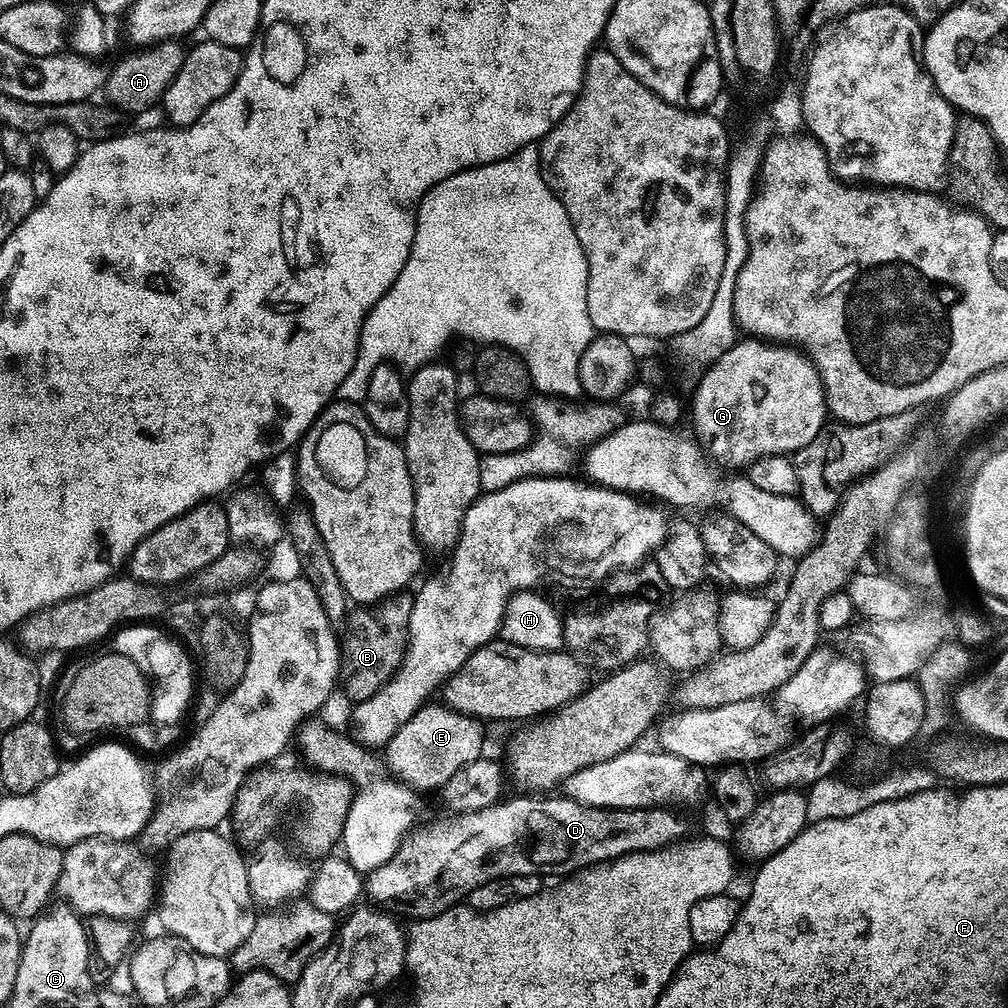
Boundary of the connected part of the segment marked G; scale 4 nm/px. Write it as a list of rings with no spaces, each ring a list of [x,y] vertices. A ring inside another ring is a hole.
[[[759,338],[741,339],[730,350],[726,350],[726,354],[722,354],[722,358],[718,358],[718,362],[711,364],[707,372],[704,373],[704,377],[700,380],[700,385],[695,392],[691,393],[690,400],[692,400],[692,424],[696,427],[695,439],[699,441],[703,451],[709,457],[712,455],[718,463],[725,464],[728,468],[744,470],[747,469],[749,464],[754,463],[755,460],[761,460],[763,456],[788,456],[789,454],[794,454],[802,446],[814,442],[814,438],[826,424],[826,419],[824,420],[826,409],[824,406],[823,388],[820,376],[815,372],[815,368],[795,349],[779,346],[774,342],[765,342]]]

